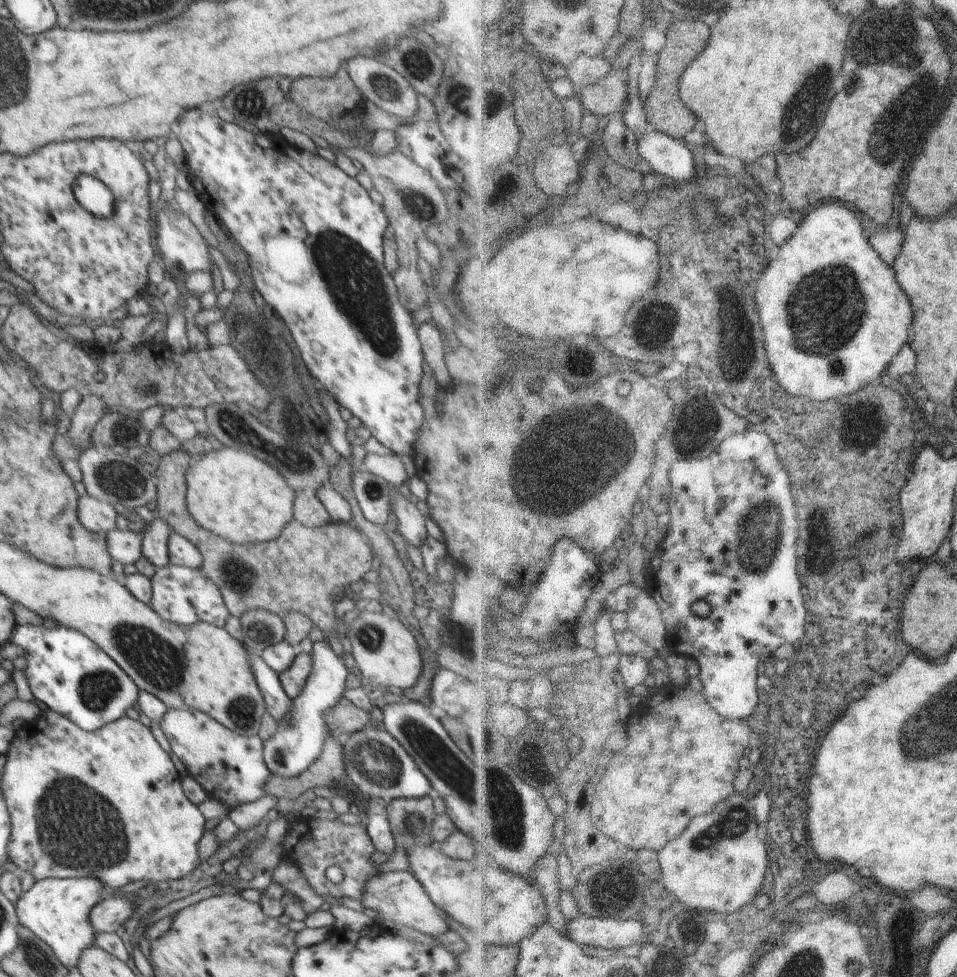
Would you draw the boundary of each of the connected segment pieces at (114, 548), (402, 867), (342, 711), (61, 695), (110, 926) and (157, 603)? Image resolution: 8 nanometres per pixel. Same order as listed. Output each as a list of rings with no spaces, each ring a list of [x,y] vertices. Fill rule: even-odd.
[[[113,529],[107,532],[107,552],[116,563],[123,566],[135,564],[141,554],[142,533]]]
[[[433,794],[424,797],[398,797],[388,800],[387,816],[390,822],[390,830],[395,841],[395,848],[387,862],[377,865],[380,873],[410,871],[410,856],[407,852],[407,847],[428,847],[429,845],[434,845],[434,842],[430,837],[430,832],[438,807],[438,800]]]
[[[343,697],[326,715],[331,734],[346,732],[352,734],[362,731],[373,721],[371,714],[358,709],[350,700]]]
[[[16,623],[9,635],[9,642],[24,650],[28,662],[23,672],[34,699],[87,732],[123,718],[139,698],[136,684],[83,633],[56,623],[50,628]]]
[[[104,896],[100,903],[97,903],[90,912],[89,924],[98,933],[116,933],[121,925],[130,918],[133,904],[127,898]]]
[[[168,564],[156,569],[156,574],[150,580],[153,585],[153,600],[150,606],[162,619],[178,625],[192,625],[203,621],[219,628],[225,626],[229,611],[226,609],[219,586],[209,580],[200,568],[190,569]]]

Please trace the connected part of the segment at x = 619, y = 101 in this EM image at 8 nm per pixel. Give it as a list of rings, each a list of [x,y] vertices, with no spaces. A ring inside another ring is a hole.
[[[613,70],[606,78],[587,86],[581,94],[586,112],[608,118],[628,110],[630,71]]]

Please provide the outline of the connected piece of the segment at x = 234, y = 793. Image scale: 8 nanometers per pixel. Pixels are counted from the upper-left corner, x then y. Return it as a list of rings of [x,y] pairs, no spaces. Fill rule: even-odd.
[[[168,709],[159,723],[172,752],[209,797],[226,804],[229,810],[250,803],[266,794],[263,788],[271,773],[263,758],[263,741],[259,736],[241,736],[208,714],[191,709]]]

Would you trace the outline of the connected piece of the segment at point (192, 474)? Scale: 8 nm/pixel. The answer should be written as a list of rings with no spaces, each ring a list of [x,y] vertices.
[[[208,448],[206,456],[187,469],[185,484],[185,502],[192,519],[229,544],[274,540],[292,520],[296,492],[276,468],[244,450]]]

